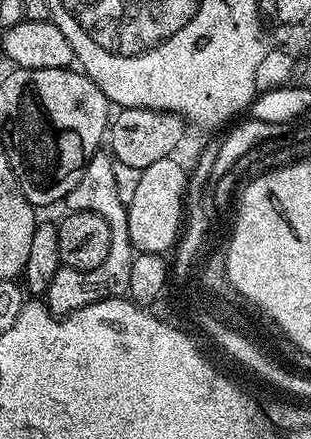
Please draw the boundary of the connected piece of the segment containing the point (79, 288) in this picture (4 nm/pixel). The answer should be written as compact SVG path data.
M108 153L92 154L89 162L85 165L85 171L79 184L75 184L75 188L71 188L71 192L67 192L67 196L63 199L66 211L86 210L95 212L99 216L103 216L103 220L107 220L107 228L111 228L111 252L107 252L107 260L103 260L103 264L99 264L99 268L90 270L62 268L55 272L51 284L44 293L49 312L54 316L64 316L79 308L87 308L87 304L95 304L104 298L119 298L129 293L131 264L135 257L135 251L131 244L131 236L127 232L129 208L119 200L114 163L114 159Z

